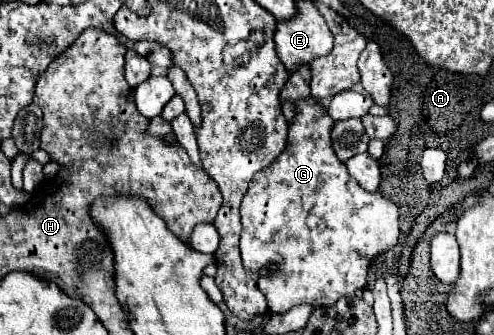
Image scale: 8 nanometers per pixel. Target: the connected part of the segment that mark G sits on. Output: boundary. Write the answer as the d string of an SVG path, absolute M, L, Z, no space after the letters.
M310 98L298 102L296 118L288 130L286 150L274 160L274 166L254 174L254 182L250 182L242 200L240 254L244 268L256 272L268 262L278 266L278 272L258 278L258 288L266 296L270 312L288 312L298 304L332 306L342 296L354 296L356 290L366 286L370 260L398 242L398 206L380 192L366 192L358 182L350 180L346 166L334 154L330 142L332 126L334 120L318 100Z

